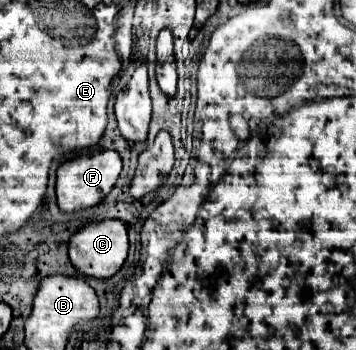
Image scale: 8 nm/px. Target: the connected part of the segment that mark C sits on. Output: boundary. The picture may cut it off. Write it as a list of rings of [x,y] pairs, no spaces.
[[[104,220],[104,222],[94,222],[78,230],[70,238],[70,262],[76,268],[80,276],[90,276],[98,280],[108,280],[120,268],[124,266],[124,260],[128,256],[128,232],[126,226],[120,220]]]

